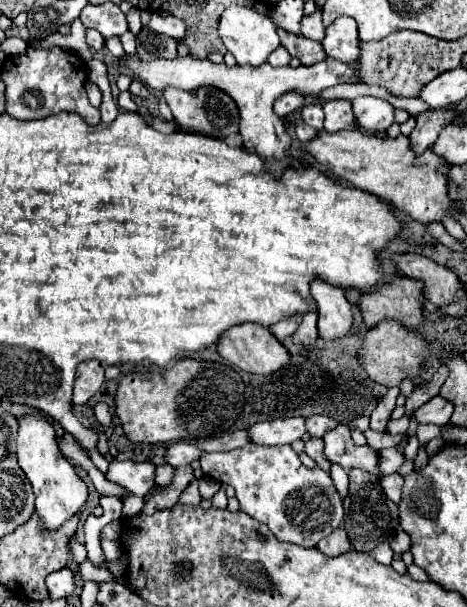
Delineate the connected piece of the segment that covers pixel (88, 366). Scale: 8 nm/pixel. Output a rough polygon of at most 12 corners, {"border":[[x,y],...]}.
{"border":[[77,365],[73,403],[87,403],[103,385],[105,365]]}

